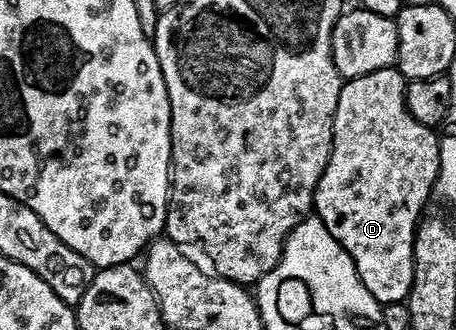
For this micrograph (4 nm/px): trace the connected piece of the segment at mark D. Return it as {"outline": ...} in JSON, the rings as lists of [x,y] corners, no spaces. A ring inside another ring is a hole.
{"outline":[[[395,65],[386,69],[374,69],[374,73],[354,77],[341,86],[338,105],[334,113],[334,125],[332,126],[332,152],[312,198],[315,215],[323,221],[326,229],[330,229],[330,237],[334,237],[334,241],[338,241],[338,245],[342,245],[342,249],[346,249],[346,253],[354,261],[356,272],[362,281],[362,285],[366,285],[366,289],[370,289],[370,293],[382,305],[385,303],[402,303],[407,300],[412,288],[412,274],[414,273],[414,261],[412,258],[414,257],[416,228],[422,218],[420,210],[423,209],[424,202],[428,199],[428,194],[430,196],[433,194],[436,177],[440,173],[440,140],[437,132],[433,128],[414,121],[414,117],[410,117],[410,109],[406,109],[406,101],[404,100],[405,86],[404,74]]]}

